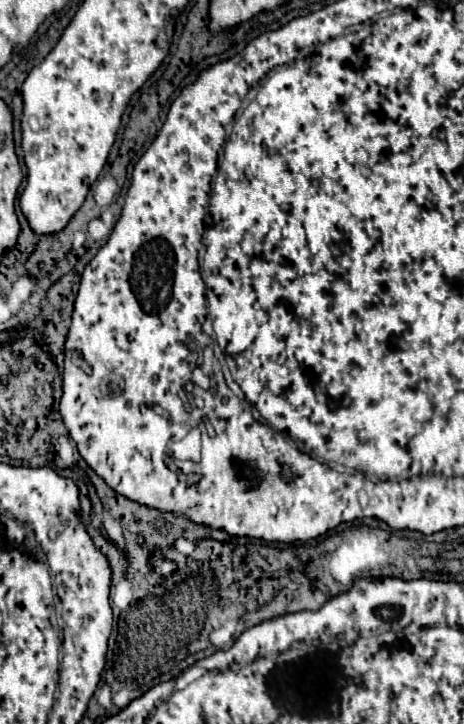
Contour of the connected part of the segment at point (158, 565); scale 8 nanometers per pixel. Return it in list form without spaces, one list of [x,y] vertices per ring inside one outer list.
[[[159,556],[151,558],[151,562],[153,562],[153,568],[155,568],[155,572],[159,572],[159,574],[163,574],[163,576],[169,576],[171,572],[175,572],[175,570],[177,570],[177,566],[175,566],[173,562],[167,562],[167,560],[159,558]]]

